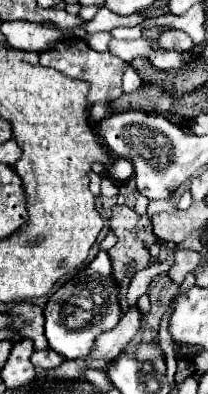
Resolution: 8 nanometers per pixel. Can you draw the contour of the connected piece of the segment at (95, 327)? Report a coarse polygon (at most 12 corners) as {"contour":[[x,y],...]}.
{"contour":[[100,251],[44,309],[50,349],[84,359],[112,329],[112,267]]}

